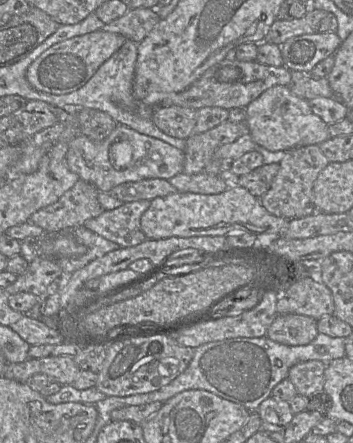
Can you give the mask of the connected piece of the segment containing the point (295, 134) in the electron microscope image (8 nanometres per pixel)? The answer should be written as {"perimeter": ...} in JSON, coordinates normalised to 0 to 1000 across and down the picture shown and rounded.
{"perimeter":[[[782,192],[751,203],[697,239],[697,280],[717,321],[765,341],[907,327],[932,307],[932,282],[890,257],[875,230],[833,214],[819,194]]]}

